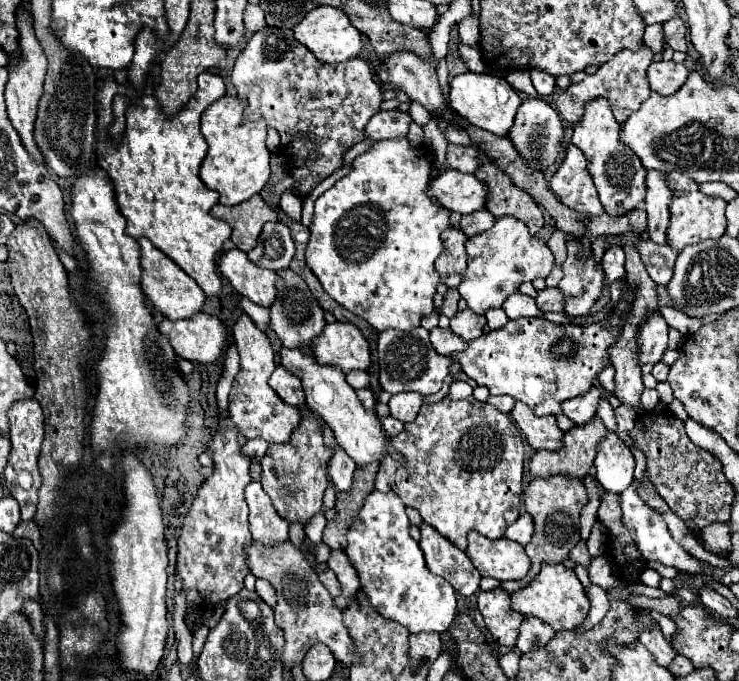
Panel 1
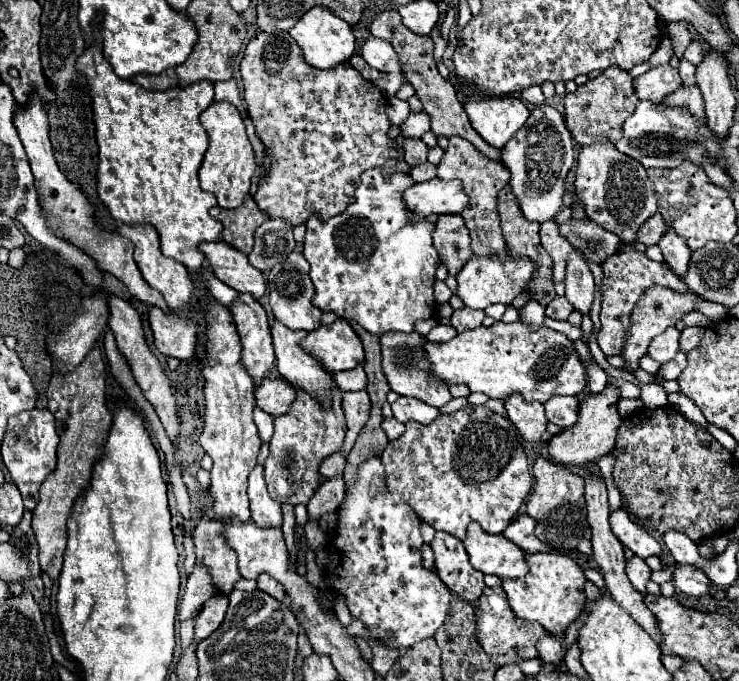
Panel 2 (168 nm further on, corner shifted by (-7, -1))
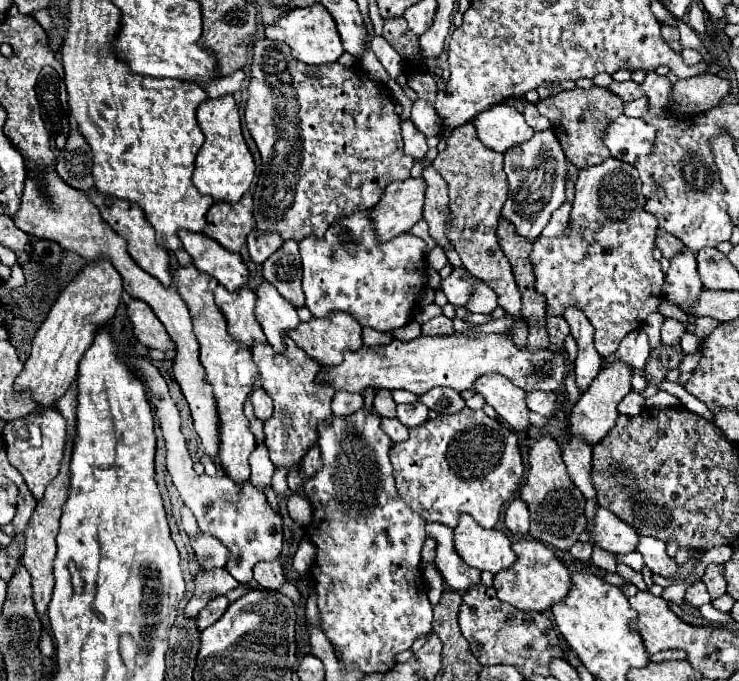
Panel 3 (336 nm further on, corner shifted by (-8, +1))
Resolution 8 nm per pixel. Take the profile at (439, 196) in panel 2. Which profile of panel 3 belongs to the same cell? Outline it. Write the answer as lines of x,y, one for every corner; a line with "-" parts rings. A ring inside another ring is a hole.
405,179
383,189
379,203
369,209
369,217
377,231
377,241
389,241
411,229
423,217
425,181

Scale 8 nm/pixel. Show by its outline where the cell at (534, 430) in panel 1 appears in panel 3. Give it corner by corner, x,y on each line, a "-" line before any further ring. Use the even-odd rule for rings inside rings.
489,373
477,379
473,391
483,395
485,403
491,405
499,417
503,417
513,429
523,431
529,427
529,409
525,405
525,391
513,385
499,373

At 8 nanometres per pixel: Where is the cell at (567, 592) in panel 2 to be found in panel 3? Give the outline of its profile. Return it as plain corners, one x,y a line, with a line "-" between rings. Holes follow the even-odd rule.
517,541
513,543
513,551
517,555
517,561
509,569
493,575
497,599
521,611
547,611
555,603
561,603
571,587
569,569
541,541

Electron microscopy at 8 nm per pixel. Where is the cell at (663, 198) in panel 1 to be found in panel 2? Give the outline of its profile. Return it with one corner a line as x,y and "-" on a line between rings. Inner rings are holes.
668,227
668,231
662,235
658,247
664,255
664,261
672,267
672,271
678,277
684,277
688,263
690,263
690,253
692,253
688,249
688,245
684,243
684,237
676,235
676,231
672,231
672,227

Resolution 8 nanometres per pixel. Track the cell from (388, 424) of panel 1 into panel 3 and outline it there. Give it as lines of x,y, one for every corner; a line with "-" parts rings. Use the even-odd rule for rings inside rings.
383,419
381,421
381,429
391,437
393,443
401,443
409,437
409,429
399,421
399,419

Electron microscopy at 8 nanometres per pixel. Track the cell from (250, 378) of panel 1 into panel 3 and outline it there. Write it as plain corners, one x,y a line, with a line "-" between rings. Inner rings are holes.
219,285
215,289
215,303
227,319
227,331
245,347
251,347
253,341
265,341
265,333
253,315
255,301
257,297
249,287
227,291

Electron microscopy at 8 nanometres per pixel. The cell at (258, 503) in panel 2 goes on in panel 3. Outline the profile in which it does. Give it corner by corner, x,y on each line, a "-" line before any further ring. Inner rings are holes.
257,443
255,451
249,455
249,465
251,465
251,483
257,489
263,489
271,483
271,475
273,475
273,463
269,461
269,453
265,443

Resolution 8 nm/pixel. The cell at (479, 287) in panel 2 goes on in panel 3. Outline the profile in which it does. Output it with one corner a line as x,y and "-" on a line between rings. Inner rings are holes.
461,267
461,269
453,269
453,273
441,281
441,291
445,293
451,305
459,307
467,303
475,283
479,283
479,279
471,277
471,273
467,273
467,269

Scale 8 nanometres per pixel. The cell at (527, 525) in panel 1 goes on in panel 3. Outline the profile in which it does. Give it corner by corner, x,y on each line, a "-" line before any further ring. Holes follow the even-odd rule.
513,499
505,509
505,527
511,533
527,535
529,531
529,511
521,499

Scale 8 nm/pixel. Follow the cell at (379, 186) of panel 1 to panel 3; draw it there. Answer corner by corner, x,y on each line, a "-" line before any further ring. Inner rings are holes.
357,211
331,225
323,239
305,237
299,243
305,307
313,317
345,311
353,315
361,327
373,327
377,331
405,327
415,313
417,295
425,287
423,249
425,241
407,233
397,235
387,243
377,243
369,211

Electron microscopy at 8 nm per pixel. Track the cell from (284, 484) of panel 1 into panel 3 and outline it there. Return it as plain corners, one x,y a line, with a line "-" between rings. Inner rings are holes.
285,339
285,353
273,353
269,343
251,345
253,361
261,371
261,387
273,399
273,415
265,421
265,445
275,467
299,467
301,457
311,445
317,443
317,425
331,419
331,399
335,389
323,383
315,385
321,365
309,359
291,339

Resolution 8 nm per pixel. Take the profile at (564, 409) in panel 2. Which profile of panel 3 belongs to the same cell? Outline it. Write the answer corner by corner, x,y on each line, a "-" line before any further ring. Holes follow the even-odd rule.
531,391
525,393
525,403
529,407
529,411
535,411
543,417
553,417
555,409
557,409
557,393
545,393
545,391

